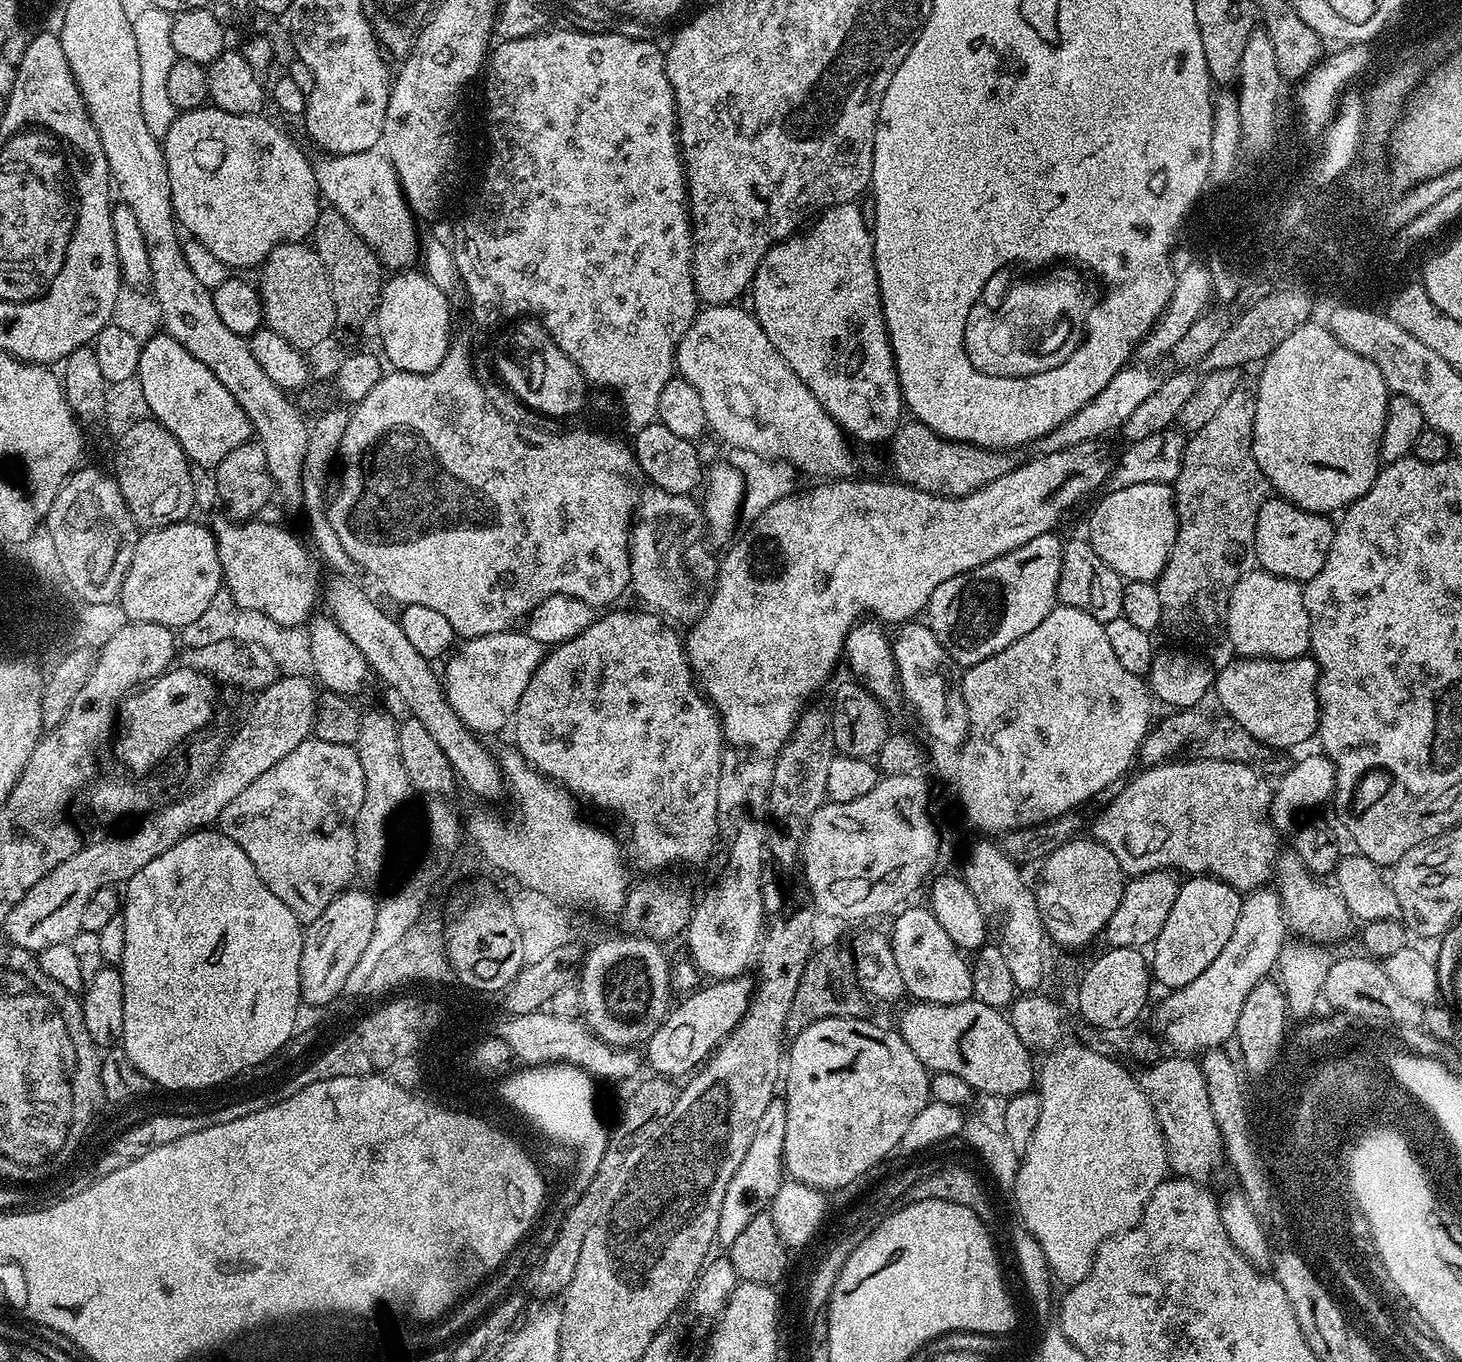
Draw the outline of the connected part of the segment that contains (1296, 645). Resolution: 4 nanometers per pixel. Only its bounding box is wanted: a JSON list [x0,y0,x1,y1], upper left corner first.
[1226,570,1310,660]

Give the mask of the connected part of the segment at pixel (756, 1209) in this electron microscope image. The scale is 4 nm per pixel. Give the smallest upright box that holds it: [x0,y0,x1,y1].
[716,1098,786,1250]

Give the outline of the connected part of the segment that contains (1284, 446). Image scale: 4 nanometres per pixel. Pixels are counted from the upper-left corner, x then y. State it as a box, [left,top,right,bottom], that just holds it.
[1252,323,1390,513]

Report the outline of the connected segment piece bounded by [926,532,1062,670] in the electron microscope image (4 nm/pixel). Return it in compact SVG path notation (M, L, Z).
M1052 532L1042 534L1026 542L1026 546L1018 546L974 570L942 582L942 586L938 586L928 599L926 623L934 630L938 642L942 642L946 654L950 654L953 665L964 670L973 668L978 662L993 656L995 652L1006 650L1006 646L1010 646L1018 638L1030 634L1030 630L1034 630L1038 622L1042 622L1052 613L1058 604L1056 587L1061 566L1061 537L1056 537Z

